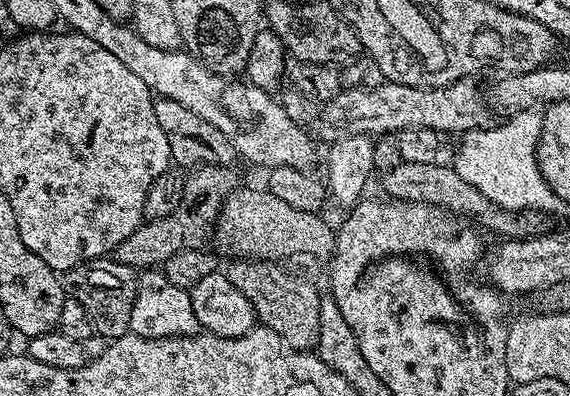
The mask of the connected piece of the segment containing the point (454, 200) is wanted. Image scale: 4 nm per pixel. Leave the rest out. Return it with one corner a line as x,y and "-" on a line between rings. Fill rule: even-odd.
438,161
429,164
413,164
412,162
398,162
393,168
382,171
383,190
388,199
400,202
425,202
430,206
437,206
446,210
453,216
464,216
476,218
487,230
495,234
503,234
504,239
518,240
536,233
540,215
535,212
523,212
518,210
506,210
489,200
489,196
481,196
473,184
461,180
457,176
454,165
439,166

